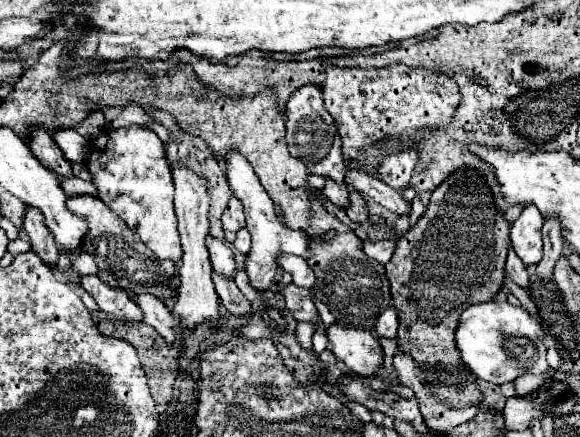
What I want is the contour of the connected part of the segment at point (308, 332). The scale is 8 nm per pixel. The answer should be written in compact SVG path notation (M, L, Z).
M298 322L297 328L295 330L295 335L302 348L307 350L312 355L319 357L319 355L314 352L312 347L312 334L314 334L314 330L315 326L313 324Z

